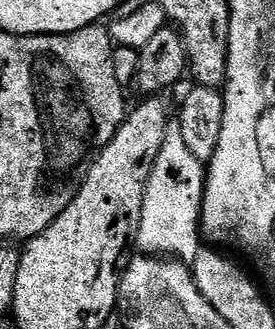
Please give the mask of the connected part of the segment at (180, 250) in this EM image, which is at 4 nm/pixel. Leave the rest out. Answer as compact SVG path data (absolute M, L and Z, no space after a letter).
M170 123L167 134L163 138L163 146L159 150L159 158L155 158L155 166L147 178L147 190L143 194L143 210L141 224L137 227L135 244L142 253L161 258L176 258L182 262L191 262L203 247L201 230L201 203L205 197L206 165L195 154L191 154L187 141L183 139L180 123Z

